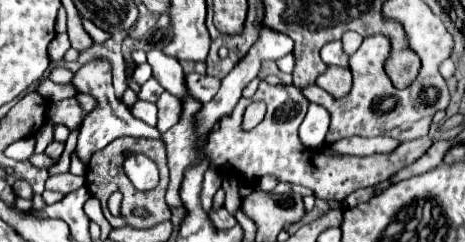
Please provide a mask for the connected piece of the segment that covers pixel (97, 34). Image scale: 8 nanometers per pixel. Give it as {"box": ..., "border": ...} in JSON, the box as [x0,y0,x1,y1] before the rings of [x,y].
{"box":[82,17,110,44],"border":[[[82,17],[82,24],[95,43],[102,44],[102,42],[105,42],[110,38],[110,35],[107,32],[98,28],[92,21]]]}

